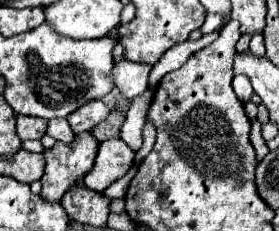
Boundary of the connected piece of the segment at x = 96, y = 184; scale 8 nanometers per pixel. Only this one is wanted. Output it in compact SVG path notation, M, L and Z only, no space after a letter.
M105 140L99 144L99 152L91 172L83 178L83 184L95 192L103 192L115 180L125 176L131 168L135 152L121 140Z

